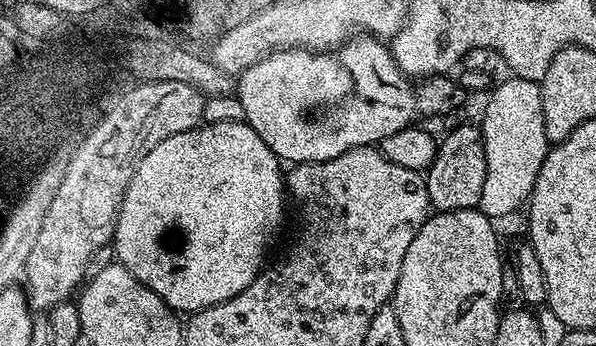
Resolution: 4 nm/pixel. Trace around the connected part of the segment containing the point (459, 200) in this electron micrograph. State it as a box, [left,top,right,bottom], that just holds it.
[426,124,486,212]

